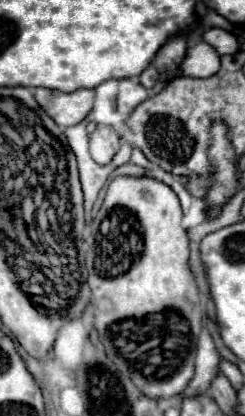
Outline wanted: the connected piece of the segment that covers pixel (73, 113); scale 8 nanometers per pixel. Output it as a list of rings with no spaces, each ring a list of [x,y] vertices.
[[[36,88],[34,98],[58,126],[74,126],[82,122],[94,106],[94,90],[76,90],[66,94],[58,90]]]

